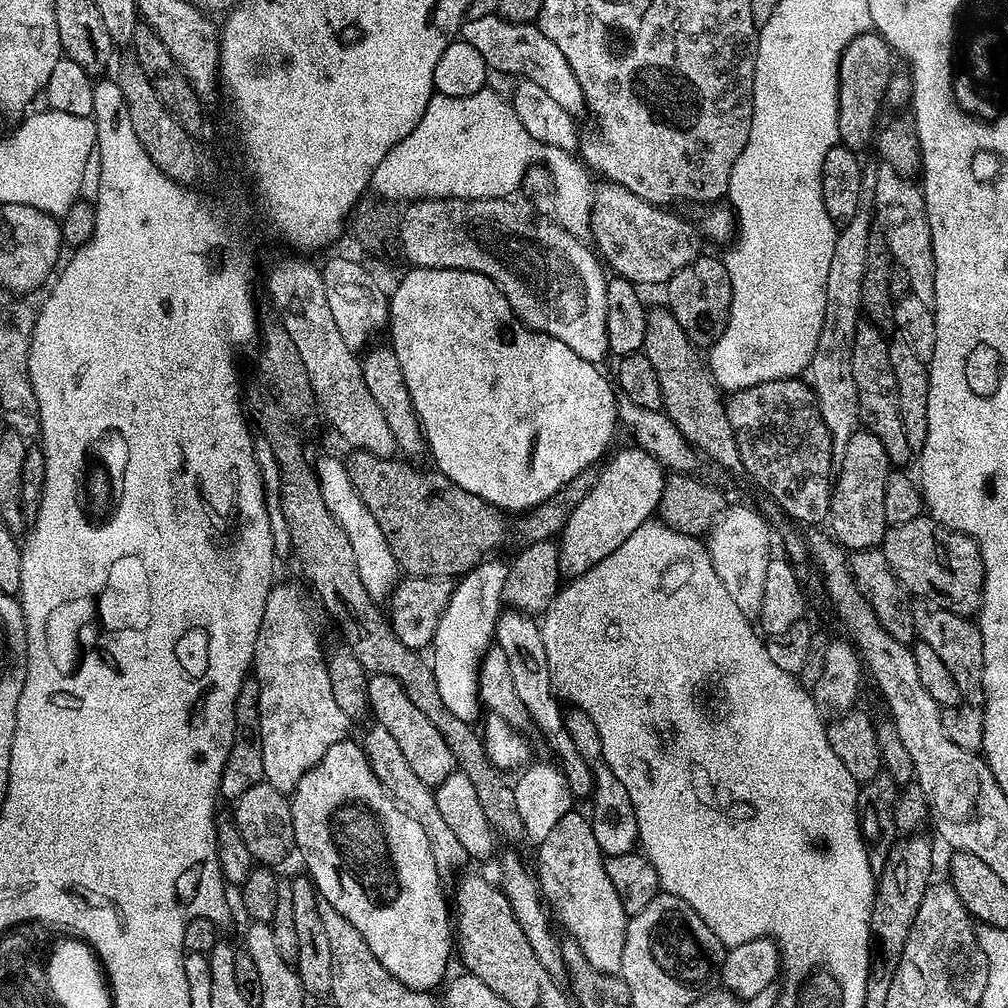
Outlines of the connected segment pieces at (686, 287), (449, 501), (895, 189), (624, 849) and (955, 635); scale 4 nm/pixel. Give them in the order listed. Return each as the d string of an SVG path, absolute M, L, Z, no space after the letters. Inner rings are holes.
M701 254L694 262L682 266L667 282L668 301L666 307L674 314L678 326L686 338L697 346L711 346L728 325L728 311L732 309L732 286L730 274L723 259Z
M349 451L346 456L350 482L354 482L354 490L366 502L366 510L374 514L382 535L386 538L386 546L390 546L390 554L398 562L401 573L408 576L429 576L430 578L459 578L475 568L477 564L489 559L495 548L500 548L508 540L509 517L487 504L482 498L462 490L450 478L446 478L438 470L423 472L415 468L415 463L404 458L375 456L369 452Z
M887 166L876 168L874 178L874 220L879 235L888 243L895 267L906 270L910 278L910 293L931 305L934 302L934 250L930 222L924 209L924 194L919 183L898 174L898 170Z
M579 710L569 711L566 716L568 733L574 738L574 746L578 746L578 754L586 758L586 762L592 767L592 777L596 783L596 791L590 797L592 812L590 819L594 838L598 838L598 846L605 856L614 854L626 854L637 847L640 835L638 834L638 818L630 796L626 794L626 788L614 778L614 774L608 769L602 756L602 738L598 738L598 726L590 722L590 718Z
M935 606L913 607L912 621L916 627L916 635L919 643L931 646L941 656L942 663L950 669L950 674L954 678L954 682L958 685L958 694L960 695L961 701L965 704L983 705L984 683L982 682L982 670L984 669L984 663L982 662L982 634L980 633L979 627L967 616L959 616L950 610Z

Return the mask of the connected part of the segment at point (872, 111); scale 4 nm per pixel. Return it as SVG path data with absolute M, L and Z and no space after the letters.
M875 30L858 34L840 55L836 69L836 98L838 100L839 143L845 148L861 150L873 143L878 128L876 114L886 100L888 83L894 75L894 53Z

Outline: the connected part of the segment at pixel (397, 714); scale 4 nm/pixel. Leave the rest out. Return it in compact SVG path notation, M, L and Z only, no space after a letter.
M372 674L368 677L368 707L373 721L382 726L394 739L402 750L407 764L412 767L414 774L422 778L422 782L433 786L441 784L451 772L457 771L454 754L450 754L450 746L446 746L446 738L438 734L438 730L427 720L426 714L406 698L406 690L396 678L390 674Z

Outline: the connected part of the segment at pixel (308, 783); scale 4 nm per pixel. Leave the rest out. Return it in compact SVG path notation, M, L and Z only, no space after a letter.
M346 738L342 742L330 746L330 750L326 750L326 754L322 754L322 762L318 762L300 779L295 792L291 793L290 803L294 818L294 838L296 839L294 848L298 856L300 852L301 858L304 859L304 864L308 867L305 868L307 875L312 877L312 884L316 887L320 899L330 902L330 906L334 906L334 910L338 910L338 914L342 914L342 918L346 918L346 922L350 922L350 926L354 926L354 930L358 930L358 934L362 934L362 938L366 938L366 946L370 946L374 958L378 958L378 962L382 962L382 966L386 966L386 970L390 970L390 974L394 978L398 978L398 982L421 990L435 989L435 984L440 979L443 981L449 975L448 959L451 956L453 959L454 956L454 928L450 923L450 900L449 897L448 900L444 897L444 888L440 885L442 877L436 868L434 854L430 850L430 838L426 838L422 826L418 826L418 822L414 822L414 818L410 818L410 814L402 814L402 810L398 810L398 806L394 806L394 802L386 794L386 790L380 785L378 778L374 778L374 770L370 770L370 762L366 758L363 747L357 741L355 744L352 738Z

